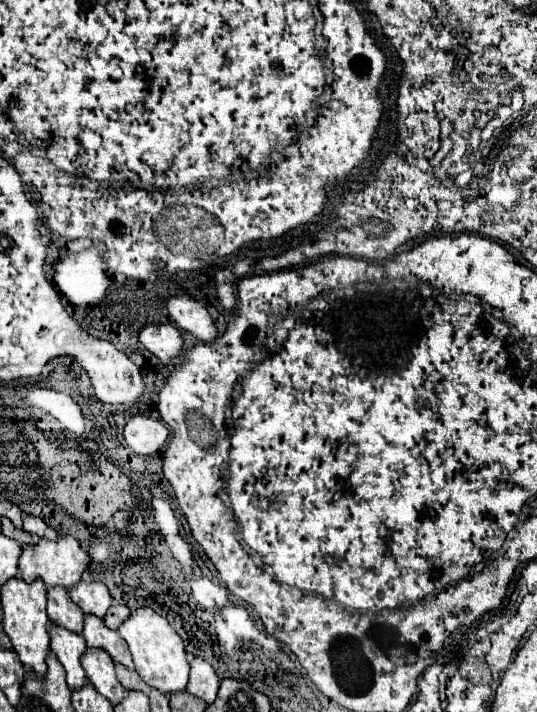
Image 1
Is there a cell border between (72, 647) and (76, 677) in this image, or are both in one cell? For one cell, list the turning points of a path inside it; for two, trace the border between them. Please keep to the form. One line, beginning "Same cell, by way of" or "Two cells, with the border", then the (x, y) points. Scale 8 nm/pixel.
Same cell, by way of (73, 662)

